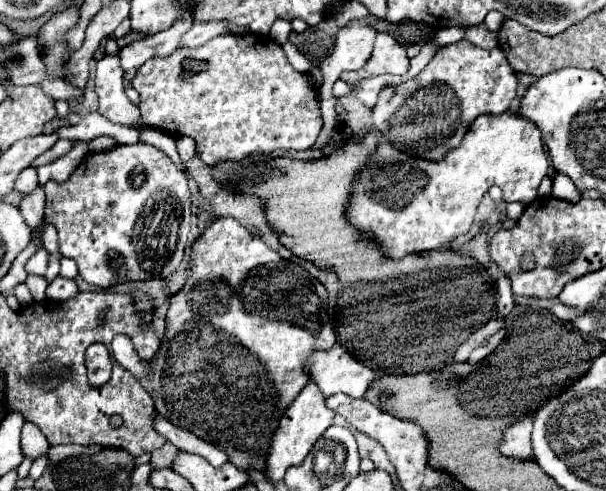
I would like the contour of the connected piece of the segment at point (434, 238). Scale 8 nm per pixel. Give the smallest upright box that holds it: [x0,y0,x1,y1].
[346,111,548,261]

